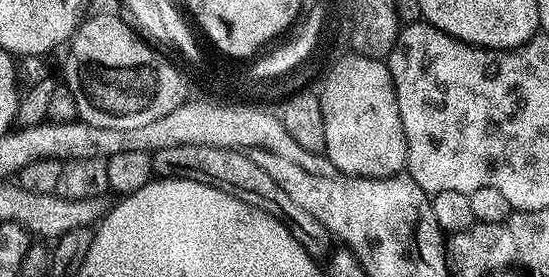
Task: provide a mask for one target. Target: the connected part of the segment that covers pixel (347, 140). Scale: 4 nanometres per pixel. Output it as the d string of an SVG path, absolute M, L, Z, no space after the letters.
M340 56L336 60L340 61L326 70L328 73L323 81L323 89L318 90L321 115L325 115L325 156L342 173L354 177L393 177L406 170L407 144L401 127L401 115L395 102L395 84L391 73L380 58L347 56Z

